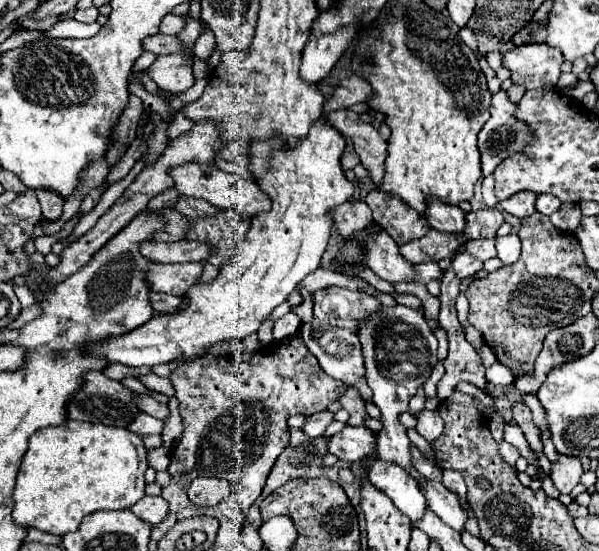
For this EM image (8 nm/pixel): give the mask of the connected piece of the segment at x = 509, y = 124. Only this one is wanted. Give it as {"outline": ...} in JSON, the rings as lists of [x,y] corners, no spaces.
{"outline":[[[499,91],[491,97],[489,121],[477,133],[477,147],[481,153],[481,173],[483,177],[491,175],[501,159],[509,157],[529,141],[529,129],[515,121],[517,105],[509,101],[505,91]]]}

